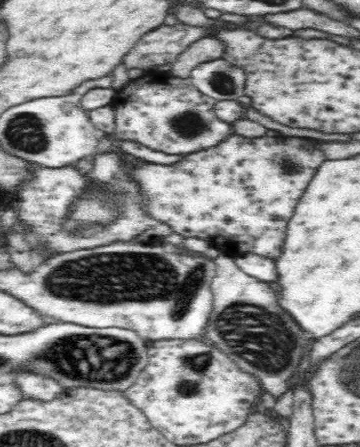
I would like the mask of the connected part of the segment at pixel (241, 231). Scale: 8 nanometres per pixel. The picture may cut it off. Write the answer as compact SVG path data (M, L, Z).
M232 134L228 140L217 144L216 148L190 154L176 166L156 166L156 164L136 166L144 162L138 161L133 164L133 173L129 177L135 178L136 182L140 183L144 195L148 195L148 213L170 225L174 232L178 232L184 238L210 240L230 256L252 251L272 259L277 255L284 224L296 200L299 199L300 192L310 180L314 168L323 160L319 143L308 138L280 138L280 136L270 138L266 135L260 138L244 138Z

